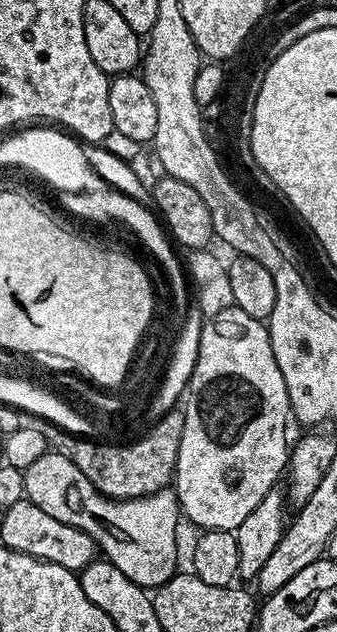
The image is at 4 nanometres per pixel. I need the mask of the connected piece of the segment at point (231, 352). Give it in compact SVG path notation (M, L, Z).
M231 305L206 318L200 333L196 366L188 382L183 411L181 447L177 451L173 488L179 497L182 516L188 517L200 530L234 530L245 523L245 515L265 499L269 490L280 484L287 468L289 440L287 417L292 416L285 375L277 367L271 346L271 330L253 315Z

